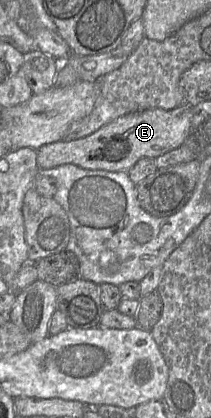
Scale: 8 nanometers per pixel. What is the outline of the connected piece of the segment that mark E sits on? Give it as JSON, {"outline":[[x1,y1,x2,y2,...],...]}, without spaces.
{"outline":[[182,105,172,110,153,108,121,116,96,132,76,140,60,140,37,149,39,168,49,169,74,164,84,169,128,171,143,157,158,156,183,145,192,121,192,106]]}

